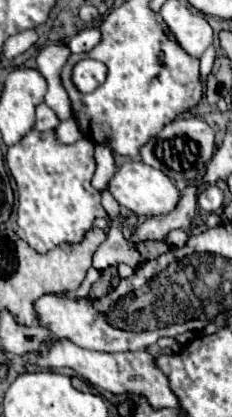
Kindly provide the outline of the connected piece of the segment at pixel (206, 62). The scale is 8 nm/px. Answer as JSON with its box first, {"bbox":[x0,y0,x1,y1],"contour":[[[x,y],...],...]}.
{"bbox":[200,47,216,79],"contour":[[[210,47],[210,49],[202,55],[202,59],[200,59],[200,79],[204,79],[204,77],[210,73],[214,57],[216,57],[216,49],[214,49],[214,47]]]}

